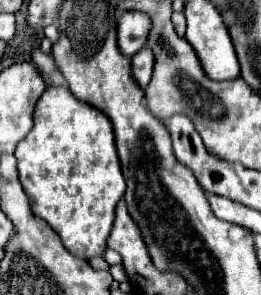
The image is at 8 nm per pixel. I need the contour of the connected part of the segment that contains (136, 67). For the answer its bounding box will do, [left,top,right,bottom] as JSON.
[131,49,155,89]

